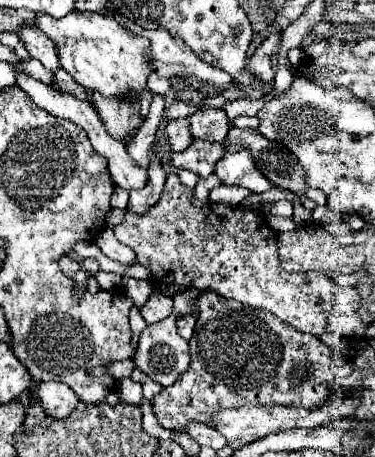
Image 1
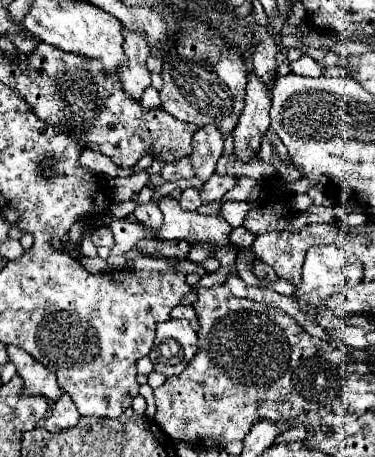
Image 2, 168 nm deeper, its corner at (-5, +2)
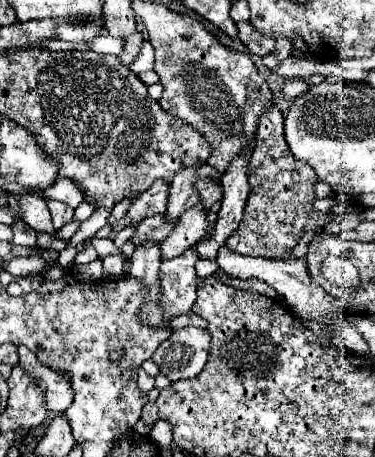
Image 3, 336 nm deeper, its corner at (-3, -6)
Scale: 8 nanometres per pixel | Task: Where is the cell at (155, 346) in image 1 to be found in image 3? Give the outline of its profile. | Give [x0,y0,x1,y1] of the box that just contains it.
[153,326,211,382]

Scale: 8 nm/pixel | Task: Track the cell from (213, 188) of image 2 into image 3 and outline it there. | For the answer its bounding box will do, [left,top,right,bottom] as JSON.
[161,204,209,260]

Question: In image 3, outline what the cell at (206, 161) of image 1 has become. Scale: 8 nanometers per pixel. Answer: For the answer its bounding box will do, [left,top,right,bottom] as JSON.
[127,180,169,224]

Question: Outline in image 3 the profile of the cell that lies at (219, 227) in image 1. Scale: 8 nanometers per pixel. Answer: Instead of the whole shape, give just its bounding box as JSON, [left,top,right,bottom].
[321,256,359,288]

